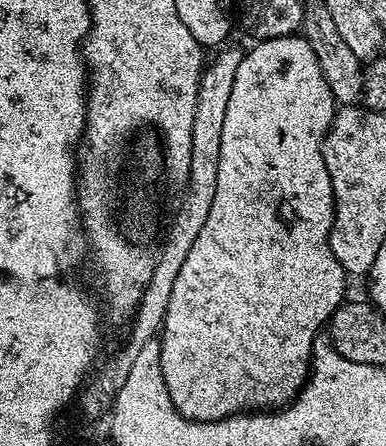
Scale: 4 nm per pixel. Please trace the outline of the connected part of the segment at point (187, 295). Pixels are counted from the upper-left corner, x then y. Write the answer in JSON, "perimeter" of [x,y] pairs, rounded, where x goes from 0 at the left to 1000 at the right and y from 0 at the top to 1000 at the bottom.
{"perimeter":[[[780,78],[728,81],[702,90],[674,90],[655,101],[661,108],[650,117],[640,114],[630,123],[619,152],[611,157],[611,184],[601,184],[601,220],[591,220],[591,247],[580,247],[580,283],[570,303],[567,388],[560,390],[560,430],[549,448],[549,466],[539,471],[539,489],[531,491],[528,507],[518,513],[518,525],[500,543],[497,556],[487,563],[487,574],[477,578],[477,592],[466,599],[466,610],[448,635],[446,659],[435,670],[433,702],[425,704],[422,726],[415,742],[415,778],[409,783],[409,809],[425,857],[435,865],[435,883],[446,892],[446,910],[477,937],[490,942],[516,942],[518,946],[549,946],[575,942],[583,933],[614,933],[661,919],[720,919],[772,890],[775,879],[793,868],[795,850],[808,832],[808,800],[813,796],[813,767],[826,751],[824,724],[852,720],[855,709],[899,670],[896,635],[902,621],[896,608],[870,587],[870,570],[860,570],[855,558],[855,518],[865,496],[865,437],[860,435],[860,399],[850,399],[850,372],[839,372],[839,345],[834,343],[834,312],[845,307],[855,276],[865,271],[870,249],[870,226],[850,184],[839,184],[839,166],[829,157],[829,139],[819,139],[819,121],[808,121],[808,103]]]}

